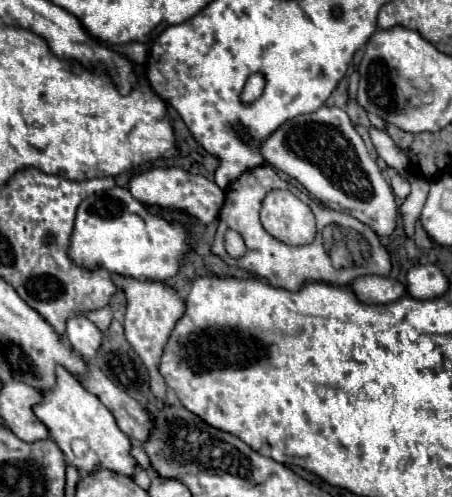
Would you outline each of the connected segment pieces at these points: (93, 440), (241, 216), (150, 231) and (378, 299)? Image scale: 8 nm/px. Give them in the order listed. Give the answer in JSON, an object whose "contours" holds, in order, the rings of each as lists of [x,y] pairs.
{"contours":[[[[56,366],[56,384],[42,390],[42,400],[32,406],[36,418],[48,428],[48,436],[64,452],[68,464],[76,466],[80,474],[92,472],[94,466],[108,468],[118,474],[132,476],[136,460],[130,456],[130,440],[120,432],[114,416],[100,404],[100,400],[82,388],[82,384],[62,366]]],[[[256,166],[248,172],[244,172],[236,182],[232,182],[226,190],[226,198],[224,198],[224,206],[220,210],[220,224],[218,224],[218,232],[216,232],[216,238],[214,238],[214,244],[212,244],[212,254],[218,256],[222,260],[222,234],[226,230],[236,230],[244,242],[246,242],[246,256],[238,258],[238,260],[224,260],[228,266],[238,266],[238,268],[244,268],[244,270],[250,270],[254,272],[256,276],[260,278],[266,278],[272,286],[276,288],[284,288],[284,290],[300,290],[302,284],[306,280],[314,280],[314,282],[328,282],[328,284],[338,284],[338,286],[346,286],[352,276],[348,278],[346,274],[348,272],[340,272],[336,270],[332,264],[324,264],[324,244],[322,244],[322,230],[328,226],[328,222],[334,222],[334,212],[328,210],[326,206],[318,204],[314,198],[302,194],[302,200],[308,202],[310,208],[316,208],[316,220],[318,220],[318,234],[314,238],[312,244],[306,244],[306,246],[286,246],[284,242],[278,242],[274,236],[270,236],[268,232],[264,232],[264,228],[260,226],[260,206],[262,206],[262,200],[264,196],[270,192],[270,190],[276,190],[276,188],[286,188],[286,190],[292,190],[292,192],[298,192],[298,188],[294,188],[290,182],[282,180],[274,168],[270,166]]],[[[120,186],[88,196],[78,206],[72,238],[68,244],[68,258],[72,264],[84,270],[96,270],[96,266],[102,266],[110,274],[130,278],[142,276],[148,280],[172,278],[178,272],[186,252],[188,230],[176,222],[168,222],[162,216],[152,214],[126,188]]],[[[358,276],[352,280],[350,290],[356,292],[356,298],[364,304],[388,304],[406,294],[404,284],[384,276]]]]}

